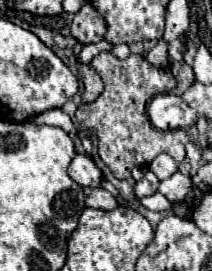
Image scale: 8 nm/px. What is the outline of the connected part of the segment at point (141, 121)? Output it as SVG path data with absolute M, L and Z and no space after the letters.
M103 51L93 57L93 69L101 75L105 89L93 101L77 111L77 121L99 137L99 157L117 179L131 179L133 167L147 167L159 153L171 155L177 163L185 159L185 145L191 141L185 129L158 130L147 117L147 103L159 93L171 93L177 85L171 71L157 69L141 55L117 59L113 53Z

